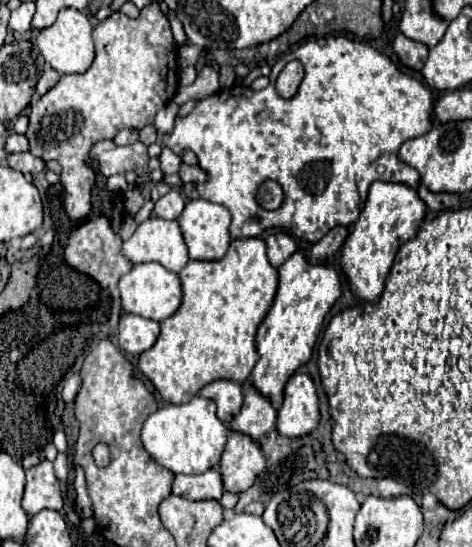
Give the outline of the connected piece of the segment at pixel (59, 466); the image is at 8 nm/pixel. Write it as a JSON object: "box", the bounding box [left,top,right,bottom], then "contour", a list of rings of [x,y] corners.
{"box":[54,453,68,481],"contour":[[[58,453],[58,457],[54,459],[54,471],[56,471],[56,477],[60,481],[66,479],[66,475],[68,475],[68,461],[66,461],[64,453]]]}

